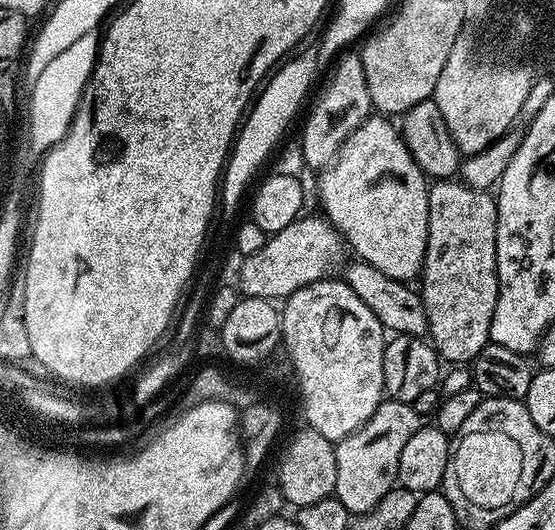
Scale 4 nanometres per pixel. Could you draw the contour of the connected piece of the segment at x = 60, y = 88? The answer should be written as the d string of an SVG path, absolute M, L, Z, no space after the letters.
M97 30L85 33L74 44L62 51L43 70L41 76L33 84L40 89L40 107L36 109L34 119L34 141L36 141L36 155L44 156L57 142L64 139L72 125L73 115L80 104L80 97L88 83L89 75L96 64L99 53L100 35Z

